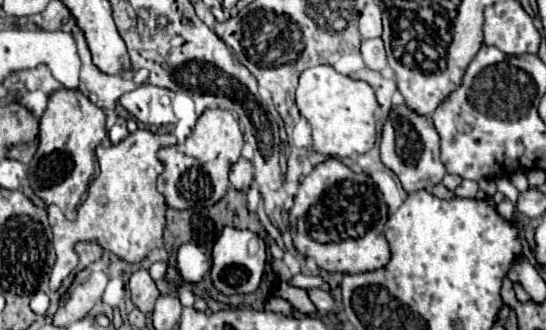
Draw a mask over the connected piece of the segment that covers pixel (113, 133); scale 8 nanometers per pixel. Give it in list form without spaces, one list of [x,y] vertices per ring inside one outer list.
[[[118,117],[118,119],[116,119],[116,123],[114,123],[114,127],[108,131],[108,137],[110,137],[110,141],[112,141],[112,143],[120,143],[126,135],[128,135],[128,129],[126,129],[126,119]]]

